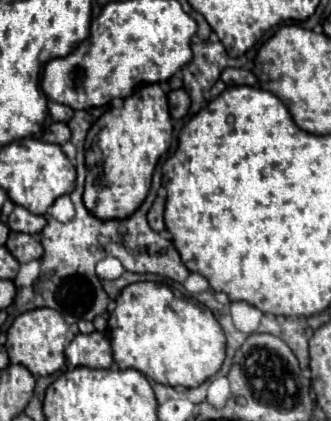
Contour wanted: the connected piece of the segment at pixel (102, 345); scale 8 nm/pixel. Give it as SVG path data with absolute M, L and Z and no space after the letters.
M102 332L78 334L66 348L66 358L72 366L110 368L114 360L112 360L108 334Z

